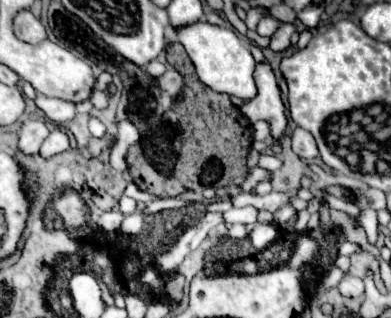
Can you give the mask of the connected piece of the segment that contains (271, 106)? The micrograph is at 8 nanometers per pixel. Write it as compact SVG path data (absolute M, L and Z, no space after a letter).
M268 63L256 65L256 85L258 85L258 95L252 101L248 101L240 111L242 113L254 113L248 117L268 121L270 133L278 141L286 133L288 115L286 115L286 107L282 103L280 89L276 85L276 79L274 79Z

